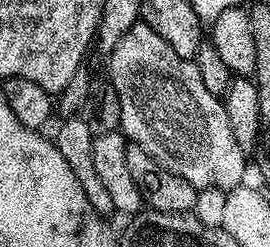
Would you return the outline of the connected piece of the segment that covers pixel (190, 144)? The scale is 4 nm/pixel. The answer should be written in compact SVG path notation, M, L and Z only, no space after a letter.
M142 21L128 29L106 59L107 75L111 78L110 90L115 91L121 101L119 125L130 142L141 145L149 157L177 173L177 177L185 177L185 181L197 189L214 187L228 192L244 182L243 174L247 171L247 163L243 160L246 159L245 153L237 141L233 141L233 129L229 129L229 117L225 117L222 98L205 89L205 81L201 81L195 62L177 57L177 53L173 53L173 45Z

